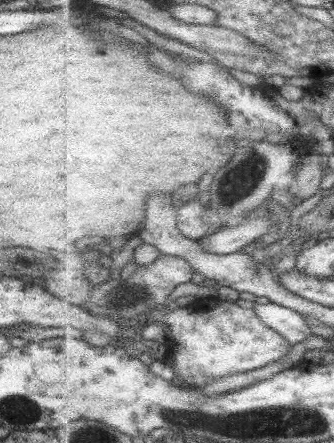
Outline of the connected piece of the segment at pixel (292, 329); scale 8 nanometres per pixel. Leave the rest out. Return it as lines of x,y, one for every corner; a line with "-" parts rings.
269,302
267,304
256,303
255,309
267,325
279,330
279,333
285,335
295,345
303,343
314,335
308,319
295,308

